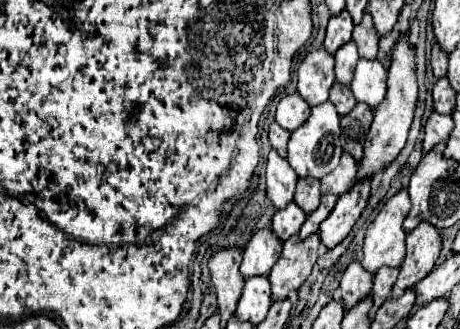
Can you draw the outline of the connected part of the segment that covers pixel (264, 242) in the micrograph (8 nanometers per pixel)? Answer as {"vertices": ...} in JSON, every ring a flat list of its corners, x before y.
{"vertices":[[272,228,258,230,252,240,244,248,244,260,240,264,240,272,244,278,256,274,270,274,282,252,282,240,274,234]]}

